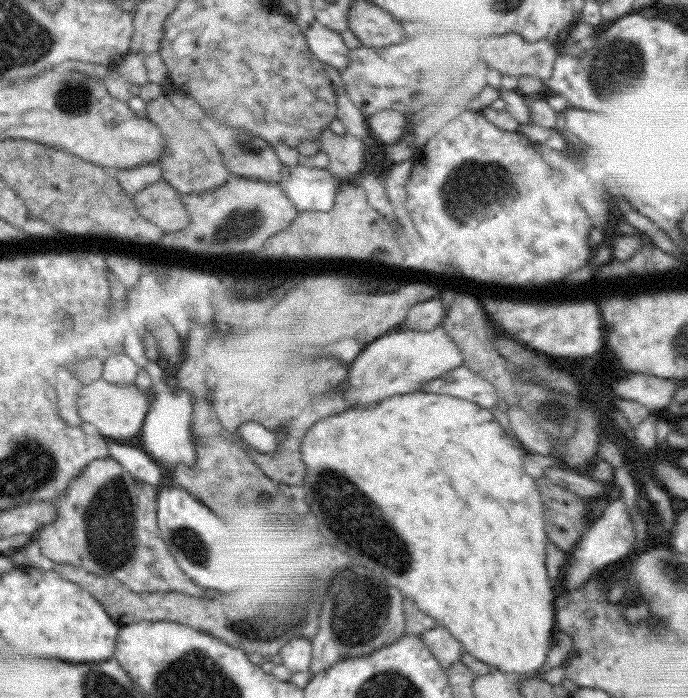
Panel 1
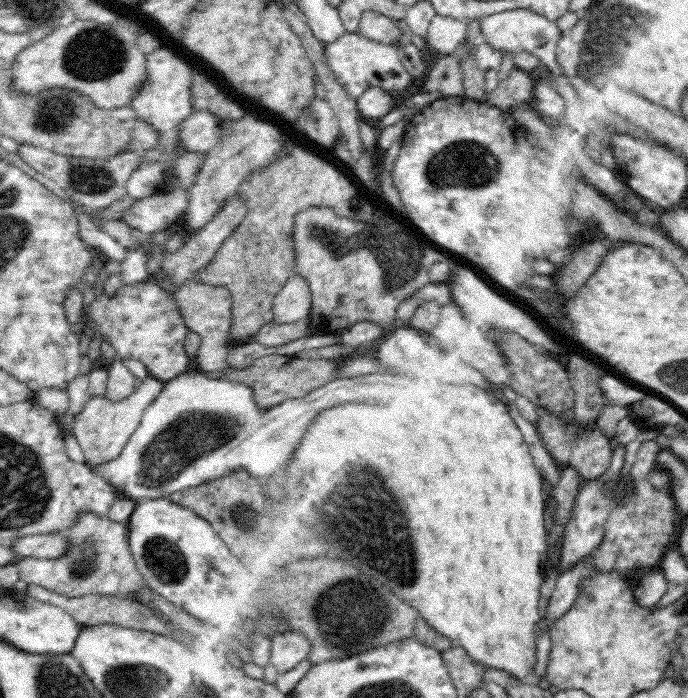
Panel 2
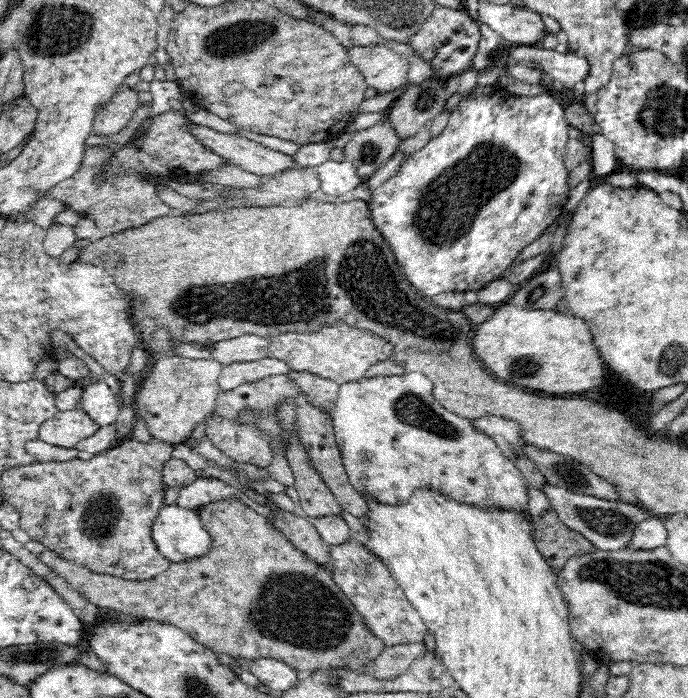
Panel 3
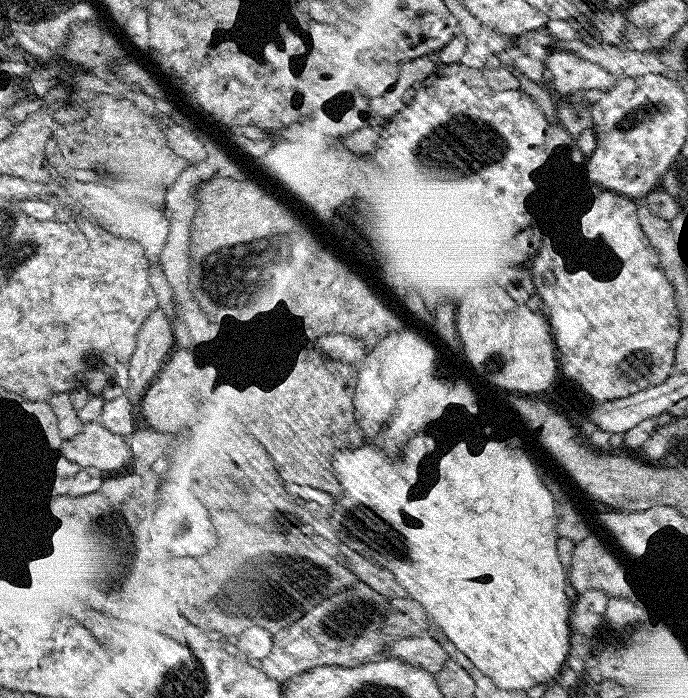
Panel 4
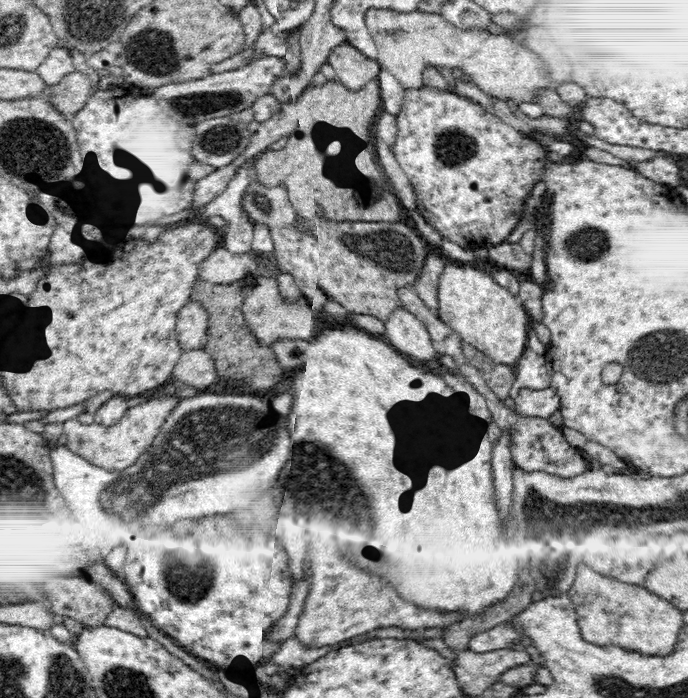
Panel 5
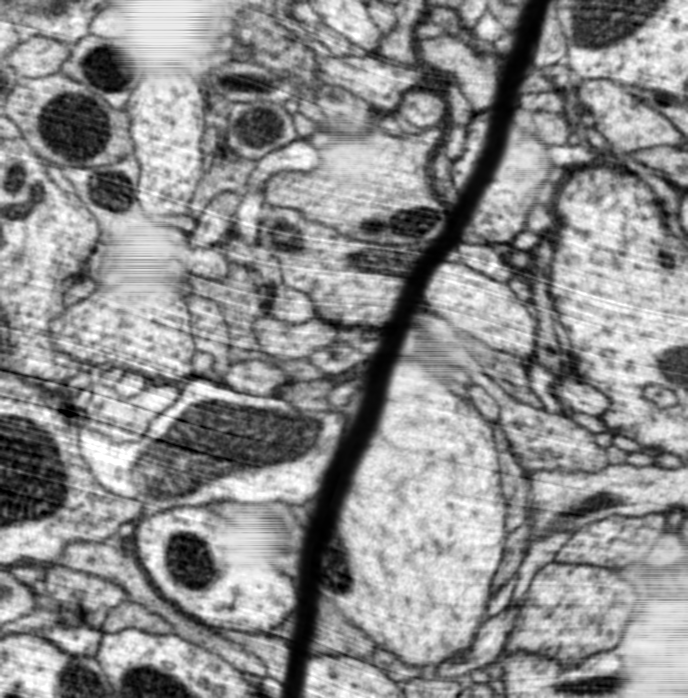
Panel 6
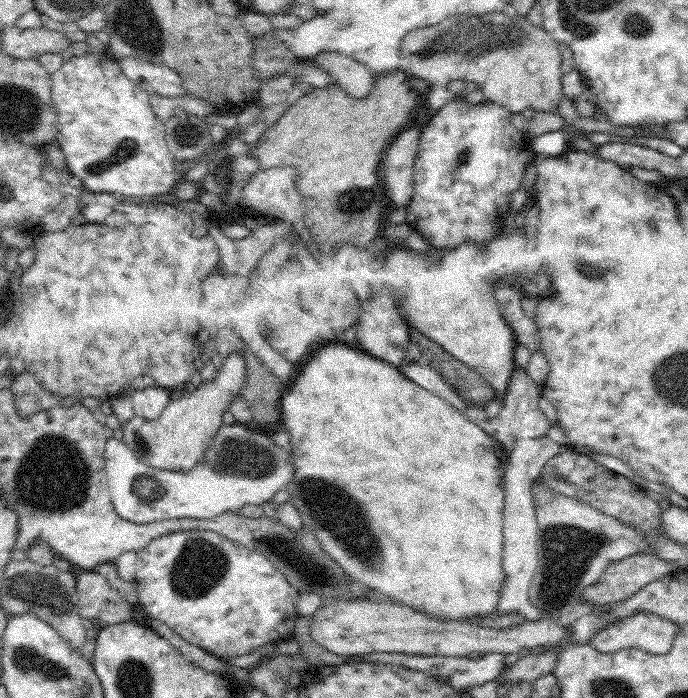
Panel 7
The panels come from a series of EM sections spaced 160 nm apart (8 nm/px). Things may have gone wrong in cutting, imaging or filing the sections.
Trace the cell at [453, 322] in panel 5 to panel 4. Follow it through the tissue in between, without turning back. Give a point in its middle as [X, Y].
[504, 341]

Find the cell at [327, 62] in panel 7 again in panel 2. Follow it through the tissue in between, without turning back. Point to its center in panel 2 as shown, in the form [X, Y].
[377, 103]

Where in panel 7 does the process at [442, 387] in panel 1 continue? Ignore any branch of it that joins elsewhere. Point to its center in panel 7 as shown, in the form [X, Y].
[243, 468]

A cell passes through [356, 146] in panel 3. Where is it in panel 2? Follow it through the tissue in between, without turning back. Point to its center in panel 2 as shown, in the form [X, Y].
[320, 121]

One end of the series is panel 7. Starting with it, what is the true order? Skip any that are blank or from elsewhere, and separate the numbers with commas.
7, 5, 6, 2, 1, 4, 3

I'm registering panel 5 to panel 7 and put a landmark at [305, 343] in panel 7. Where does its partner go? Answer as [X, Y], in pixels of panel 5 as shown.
[303, 321]

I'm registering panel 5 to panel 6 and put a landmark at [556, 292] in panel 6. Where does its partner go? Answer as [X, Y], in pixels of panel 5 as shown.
[556, 285]

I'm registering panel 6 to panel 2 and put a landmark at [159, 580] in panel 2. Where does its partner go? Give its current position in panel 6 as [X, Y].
[183, 585]

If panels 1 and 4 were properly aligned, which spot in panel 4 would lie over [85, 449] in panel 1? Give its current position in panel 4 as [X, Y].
[83, 486]

